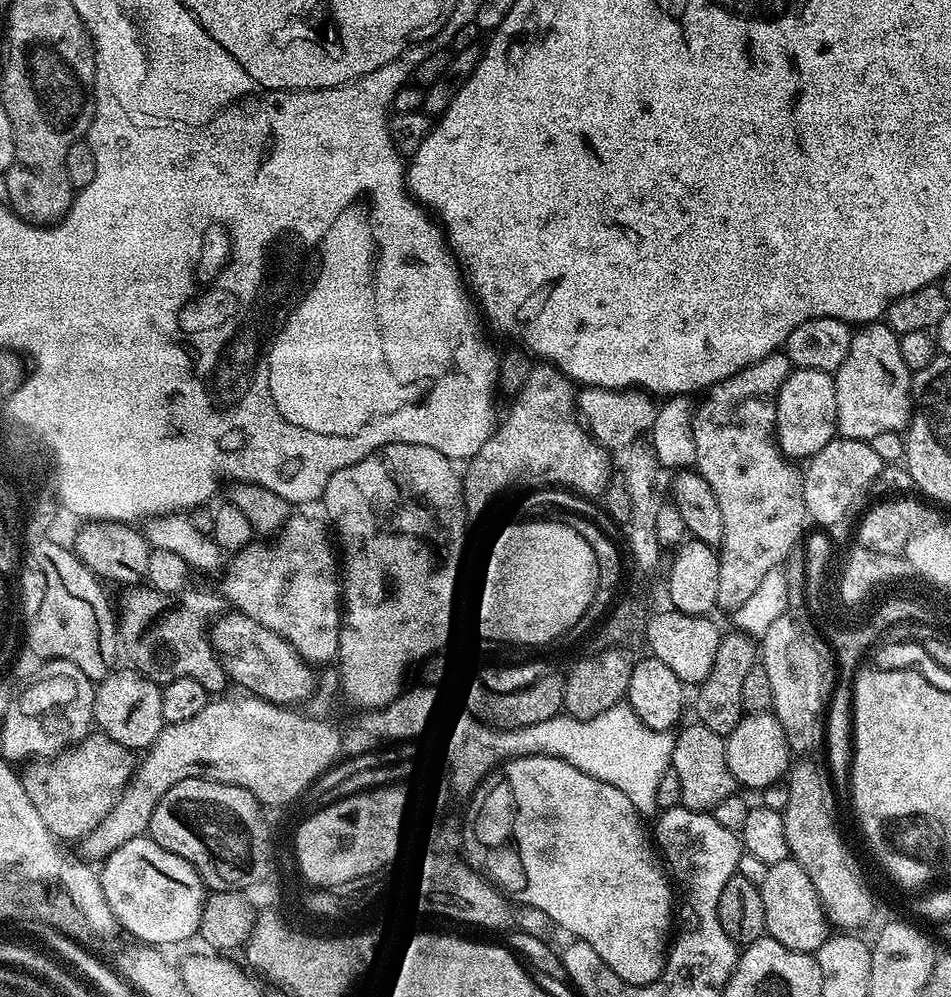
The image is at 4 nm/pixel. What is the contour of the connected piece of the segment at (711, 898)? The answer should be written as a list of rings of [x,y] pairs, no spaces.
[[[665,807],[657,825],[660,843],[667,848],[680,848],[680,852],[684,852],[684,860],[688,860],[688,872],[696,876],[696,880],[692,880],[692,896],[696,896],[696,912],[700,912],[700,920],[704,920],[704,932],[696,932],[691,937],[692,956],[684,960],[680,980],[731,981],[738,965],[738,946],[734,941],[728,944],[731,937],[724,940],[727,936],[724,926],[716,924],[716,916],[720,912],[712,912],[712,908],[720,908],[722,890],[729,878],[737,875],[742,859],[741,837],[733,829],[722,826],[715,815],[691,812],[688,808]]]

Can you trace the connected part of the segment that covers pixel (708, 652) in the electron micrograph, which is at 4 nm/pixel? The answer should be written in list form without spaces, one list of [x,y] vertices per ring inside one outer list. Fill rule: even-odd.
[[[667,610],[660,612],[647,621],[648,644],[652,647],[651,655],[670,666],[685,685],[699,686],[712,674],[716,665],[716,655],[720,650],[722,631],[708,616],[695,616],[685,612]]]

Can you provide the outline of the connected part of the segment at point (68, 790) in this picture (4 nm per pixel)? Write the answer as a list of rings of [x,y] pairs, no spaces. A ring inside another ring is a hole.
[[[89,734],[56,755],[29,763],[22,781],[30,806],[38,810],[43,826],[57,841],[87,837],[112,808],[134,770],[134,756],[103,734]]]

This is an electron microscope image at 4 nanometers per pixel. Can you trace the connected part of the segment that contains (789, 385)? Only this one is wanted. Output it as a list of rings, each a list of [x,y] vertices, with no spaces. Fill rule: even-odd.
[[[796,368],[788,373],[776,395],[776,438],[785,457],[810,458],[837,435],[836,382],[827,372]]]

